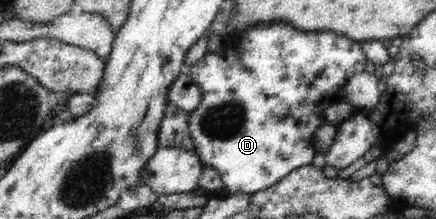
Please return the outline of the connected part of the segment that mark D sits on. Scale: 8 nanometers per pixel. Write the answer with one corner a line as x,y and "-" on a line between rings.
260,23
260,25
256,25
254,29
250,29
250,41
246,43
246,53
226,48
220,48
215,52
207,51
202,59
199,59
187,70
188,75
194,79
203,95
201,102
192,111
189,111
188,115
188,130
194,142
194,152
204,165
213,167
218,171
224,185
231,193
254,194
258,191
264,191
266,187
272,187
274,183
278,183
279,179
284,179
290,171
312,163
312,159
317,154
316,148
312,144
314,143
314,133
327,123
324,111
332,103
342,100
340,95
342,85
352,75
364,71
368,60
360,42
354,41
348,36
336,35
330,31
320,31
320,33
318,31
300,31
296,27
288,27
282,23
276,23
276,25
274,23

